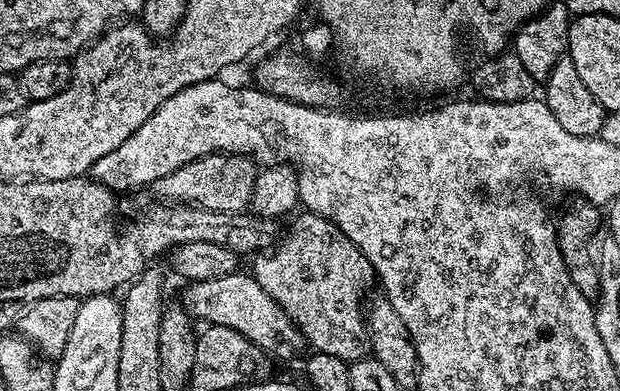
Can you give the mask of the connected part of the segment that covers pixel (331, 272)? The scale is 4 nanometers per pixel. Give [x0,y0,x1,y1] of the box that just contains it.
[252,211,376,363]

